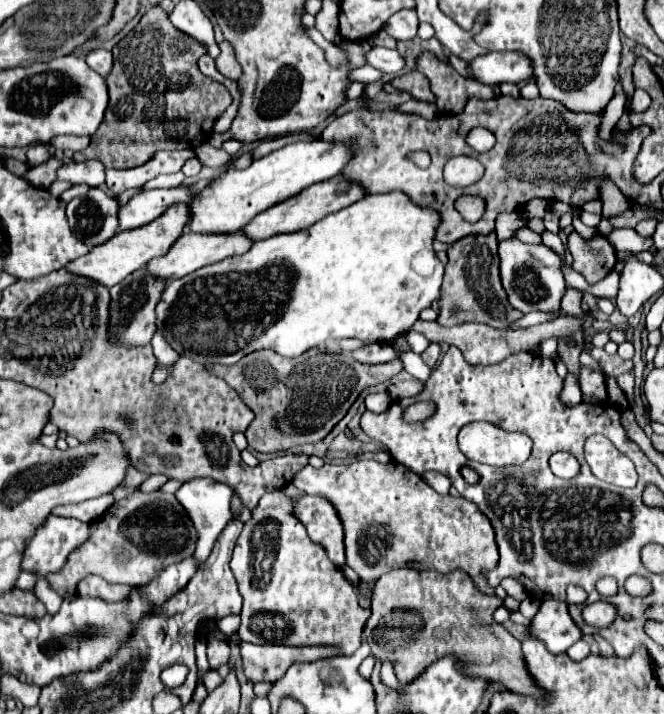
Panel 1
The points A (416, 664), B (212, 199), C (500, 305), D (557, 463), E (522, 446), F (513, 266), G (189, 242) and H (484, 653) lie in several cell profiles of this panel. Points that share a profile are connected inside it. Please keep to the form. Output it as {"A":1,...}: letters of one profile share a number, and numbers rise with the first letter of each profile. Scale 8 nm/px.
{"A":1,"B":2,"C":3,"D":4,"E":5,"F":6,"G":7,"H":1}

